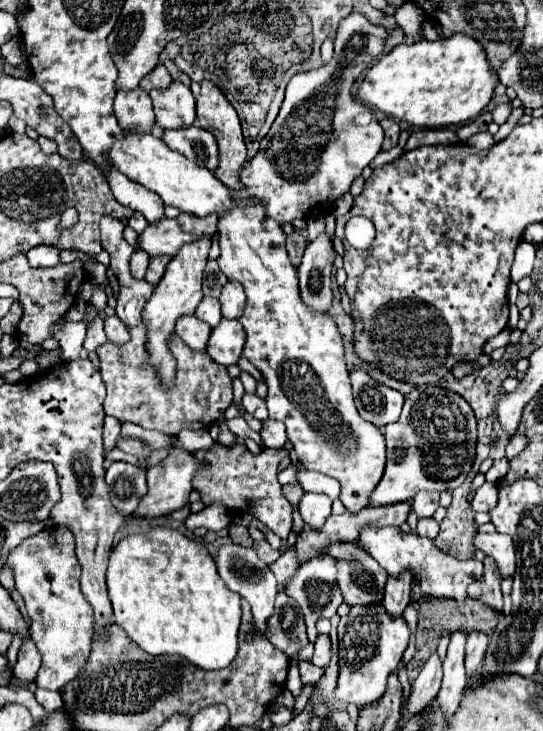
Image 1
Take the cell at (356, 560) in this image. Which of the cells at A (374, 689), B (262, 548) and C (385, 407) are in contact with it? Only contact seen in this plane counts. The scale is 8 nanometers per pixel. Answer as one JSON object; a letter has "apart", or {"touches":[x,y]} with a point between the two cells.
{"A":{"touches":[366,604]},"B":"apart","C":"apart"}

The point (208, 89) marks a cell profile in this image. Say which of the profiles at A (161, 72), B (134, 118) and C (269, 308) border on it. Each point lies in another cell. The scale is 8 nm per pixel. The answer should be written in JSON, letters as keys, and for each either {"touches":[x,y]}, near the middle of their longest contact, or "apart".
{"A":"apart","B":"apart","C":{"touches":[221,181]}}

